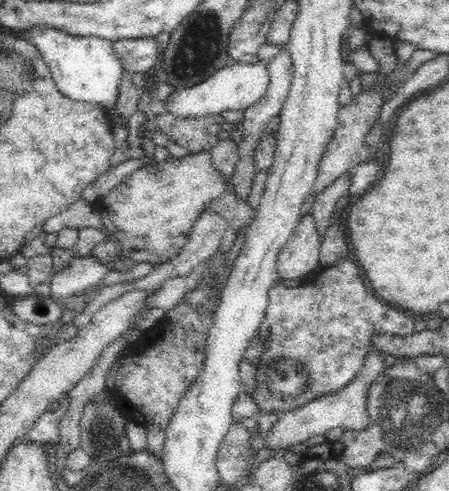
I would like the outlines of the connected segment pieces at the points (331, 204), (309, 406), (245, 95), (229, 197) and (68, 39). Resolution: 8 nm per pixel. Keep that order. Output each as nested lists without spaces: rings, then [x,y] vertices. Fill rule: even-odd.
[[[343,174],[314,197],[315,201],[313,202],[311,213],[312,217],[314,217],[314,223],[316,223],[316,229],[318,229],[318,235],[320,235],[320,242],[330,223],[332,210],[334,210],[336,202],[338,202],[344,194],[348,193],[350,184],[352,184],[350,174]]]
[[[371,350],[364,360],[362,370],[356,374],[356,378],[348,383],[344,388],[318,400],[308,401],[304,406],[296,410],[288,410],[280,414],[280,418],[274,422],[274,426],[262,437],[263,447],[268,450],[278,450],[278,448],[293,448],[295,444],[300,444],[312,436],[324,435],[328,430],[344,427],[344,430],[356,430],[366,428],[368,424],[368,403],[367,390],[374,382],[374,379],[381,375],[386,366],[382,361],[380,351]]]
[[[262,61],[257,63],[238,63],[225,66],[216,70],[210,78],[190,86],[174,91],[165,104],[166,112],[182,118],[208,116],[213,117],[224,110],[242,110],[252,106],[263,98],[269,85],[269,72],[267,64]]]
[[[230,184],[220,198],[211,200],[203,208],[203,212],[213,212],[223,216],[229,222],[229,225],[232,225],[238,232],[243,227],[248,228],[252,222],[255,209],[251,208],[247,200],[236,195],[234,186]]]
[[[28,28],[31,41],[46,61],[56,89],[68,99],[95,104],[108,111],[119,96],[122,72],[120,59],[113,53],[110,40],[90,36],[72,36],[55,28]]]

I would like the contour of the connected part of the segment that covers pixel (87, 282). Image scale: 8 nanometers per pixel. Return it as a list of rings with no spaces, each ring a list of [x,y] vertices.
[[[91,255],[72,258],[66,268],[56,272],[50,280],[51,298],[71,297],[80,295],[86,290],[100,284],[99,277],[105,272],[103,264]]]

